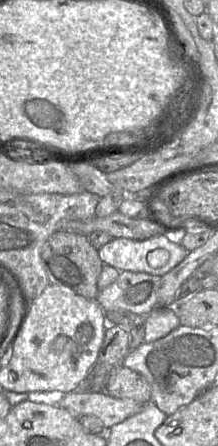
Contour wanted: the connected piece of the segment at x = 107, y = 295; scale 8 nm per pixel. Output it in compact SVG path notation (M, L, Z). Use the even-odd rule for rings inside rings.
M120 271L117 280L99 291L96 302L105 313L127 310L147 316L158 307L161 277L147 273Z

